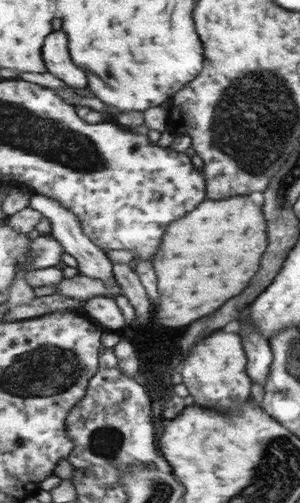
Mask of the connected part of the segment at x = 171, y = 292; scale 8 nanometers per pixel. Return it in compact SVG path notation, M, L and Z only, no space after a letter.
M247 195L235 196L229 200L207 200L197 212L185 216L169 228L165 244L161 246L161 256L155 260L155 270L159 274L159 292L161 306L157 310L157 322L173 328L187 326L207 314L213 314L227 300L241 294L255 274L261 268L261 258L267 252L267 218L259 204L255 204Z

